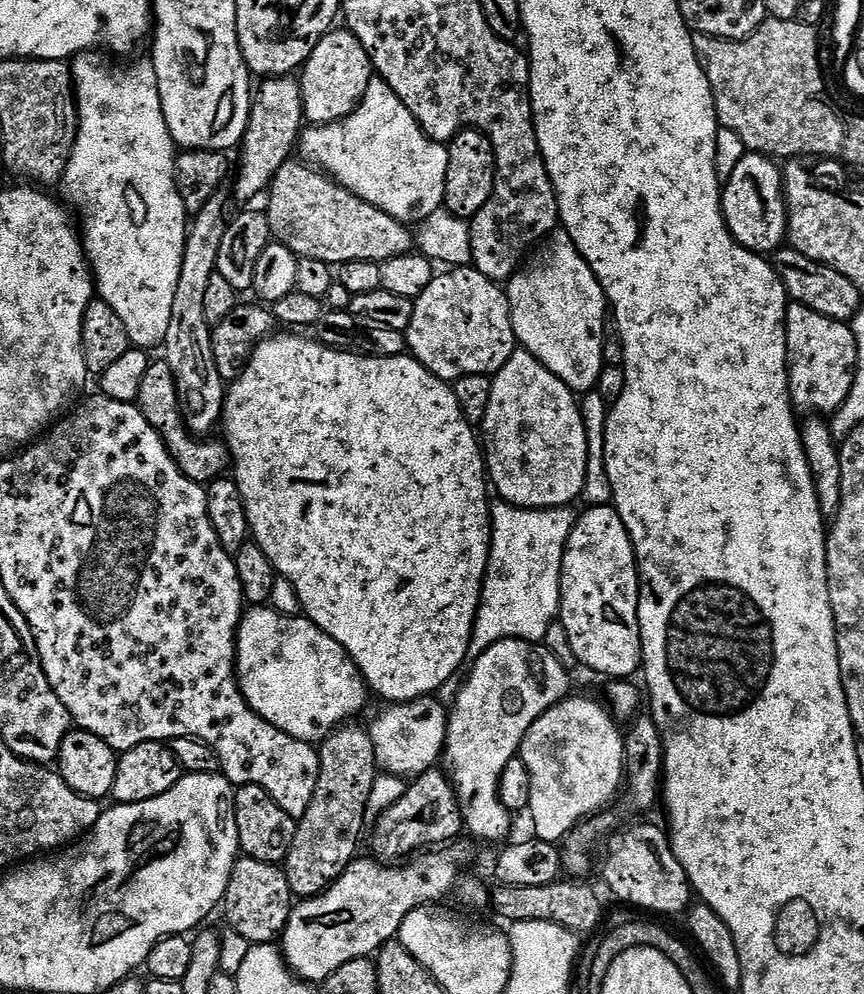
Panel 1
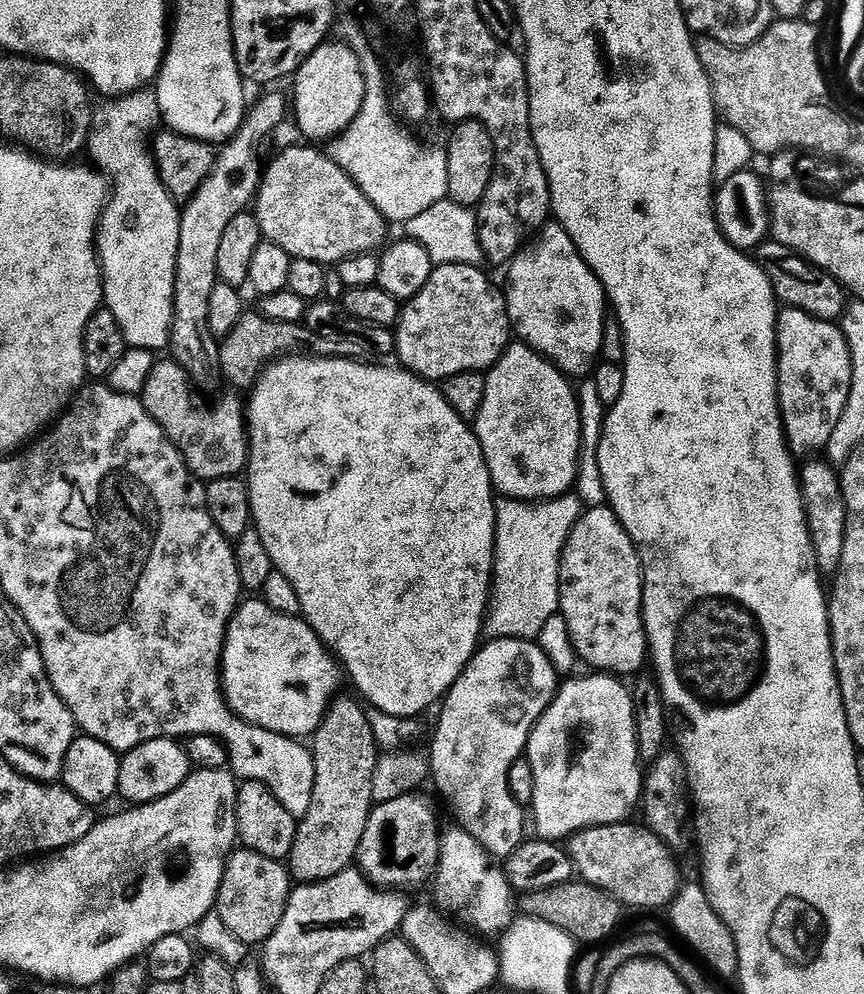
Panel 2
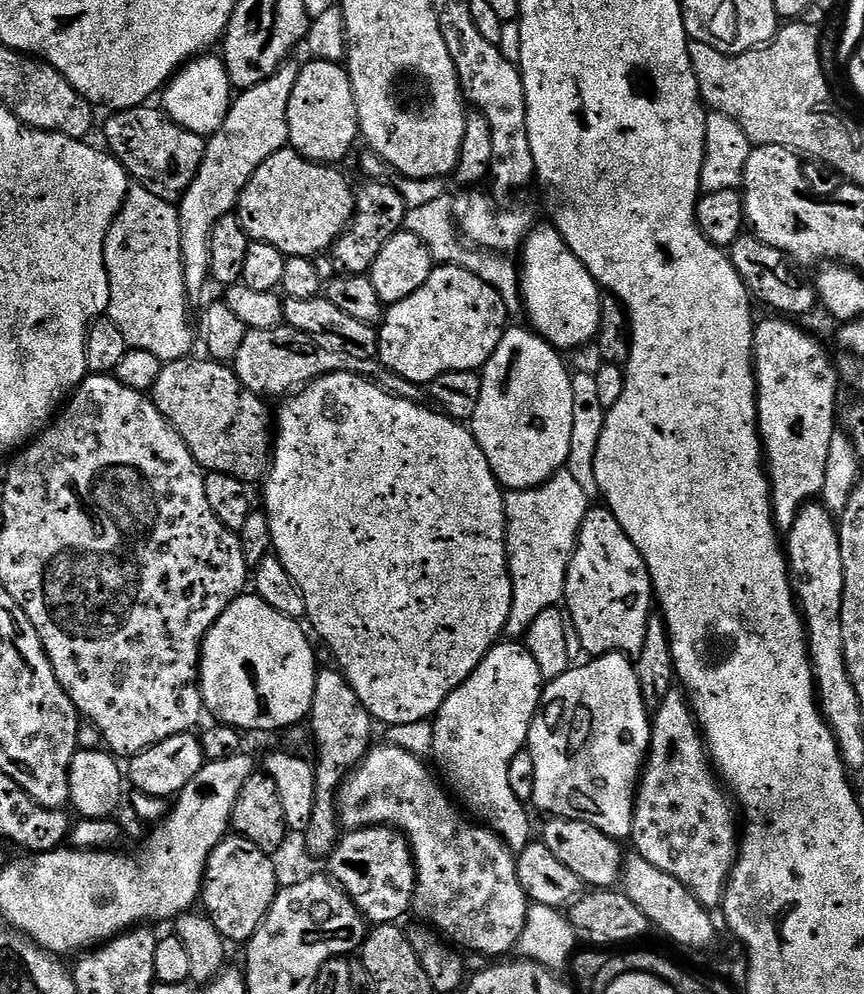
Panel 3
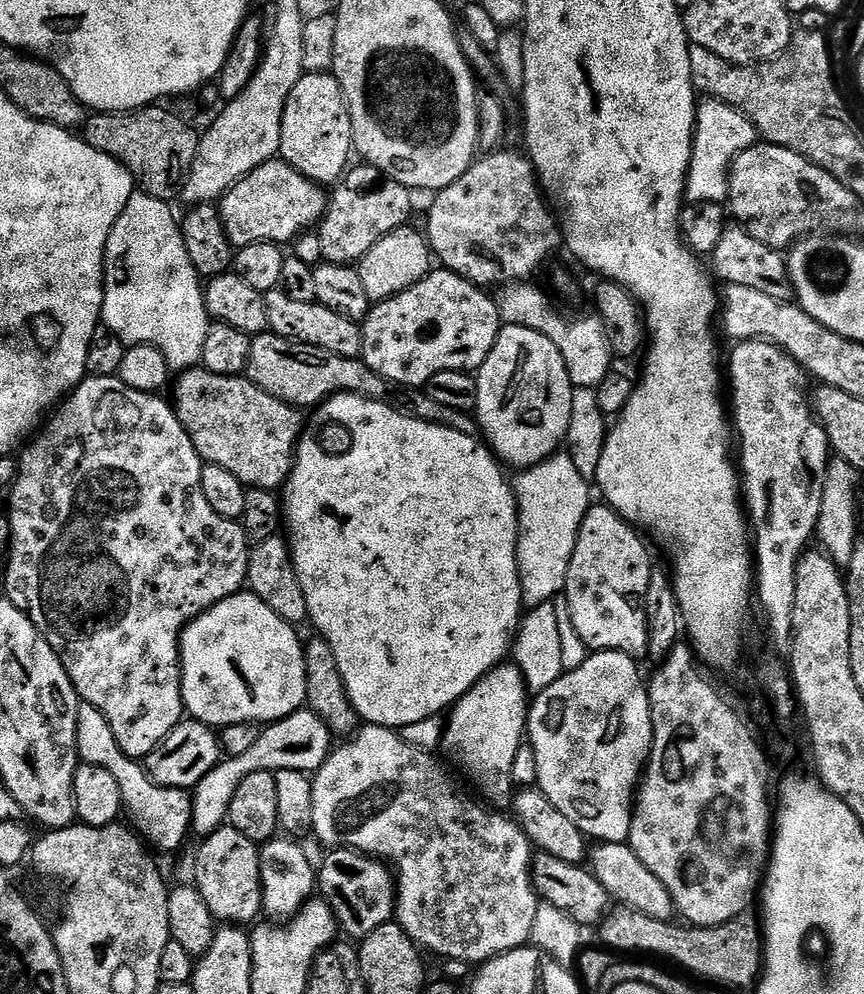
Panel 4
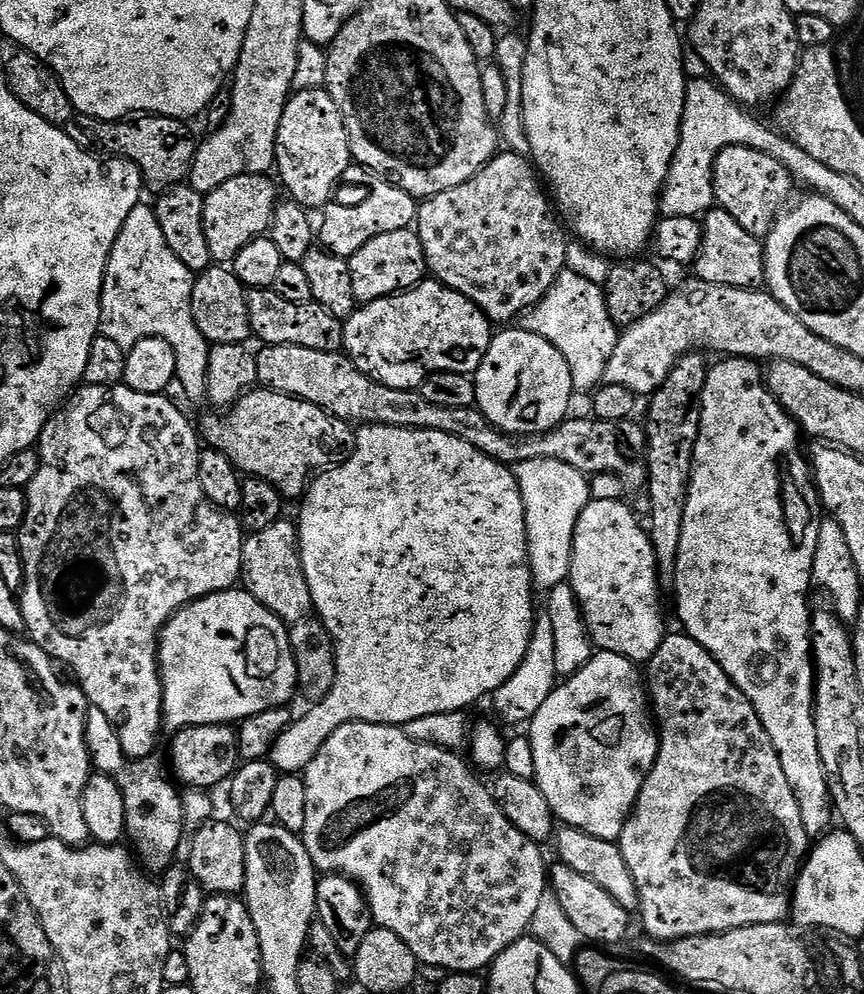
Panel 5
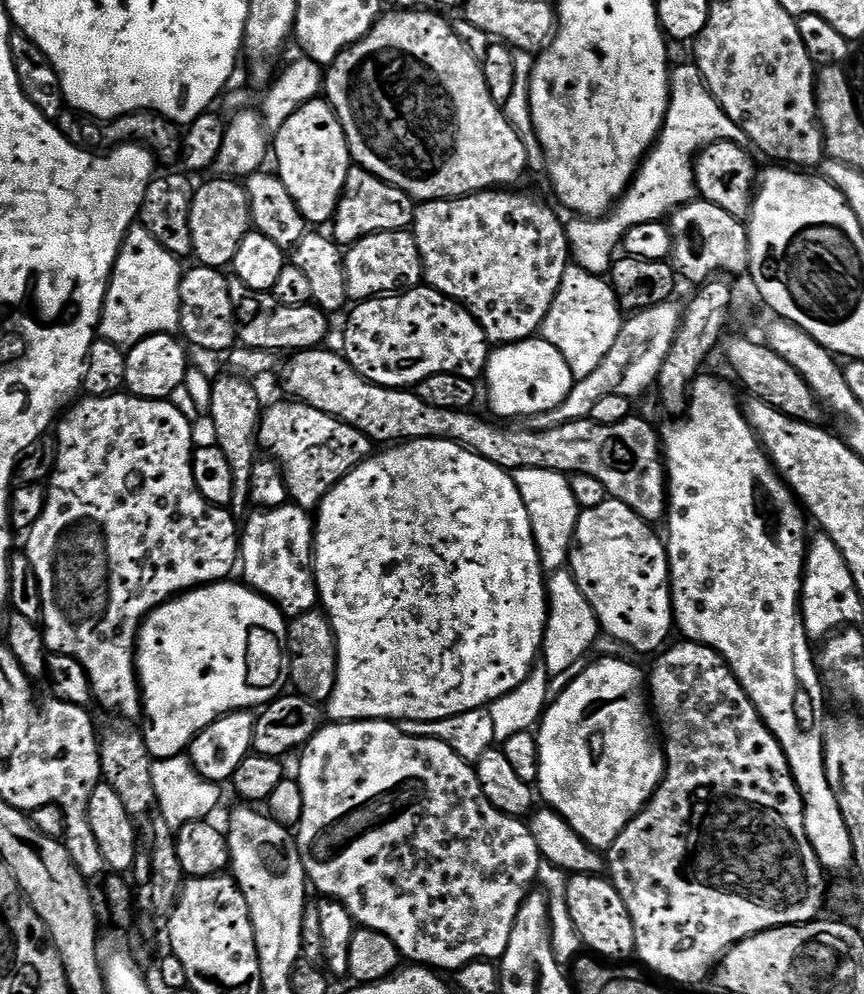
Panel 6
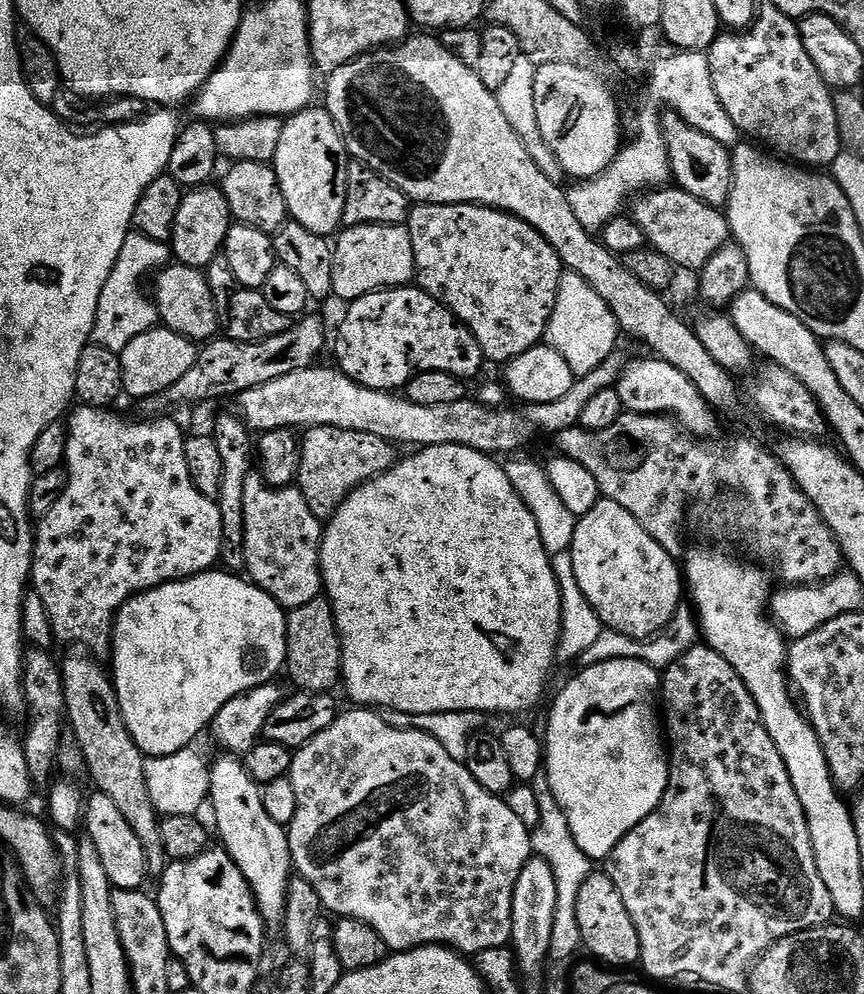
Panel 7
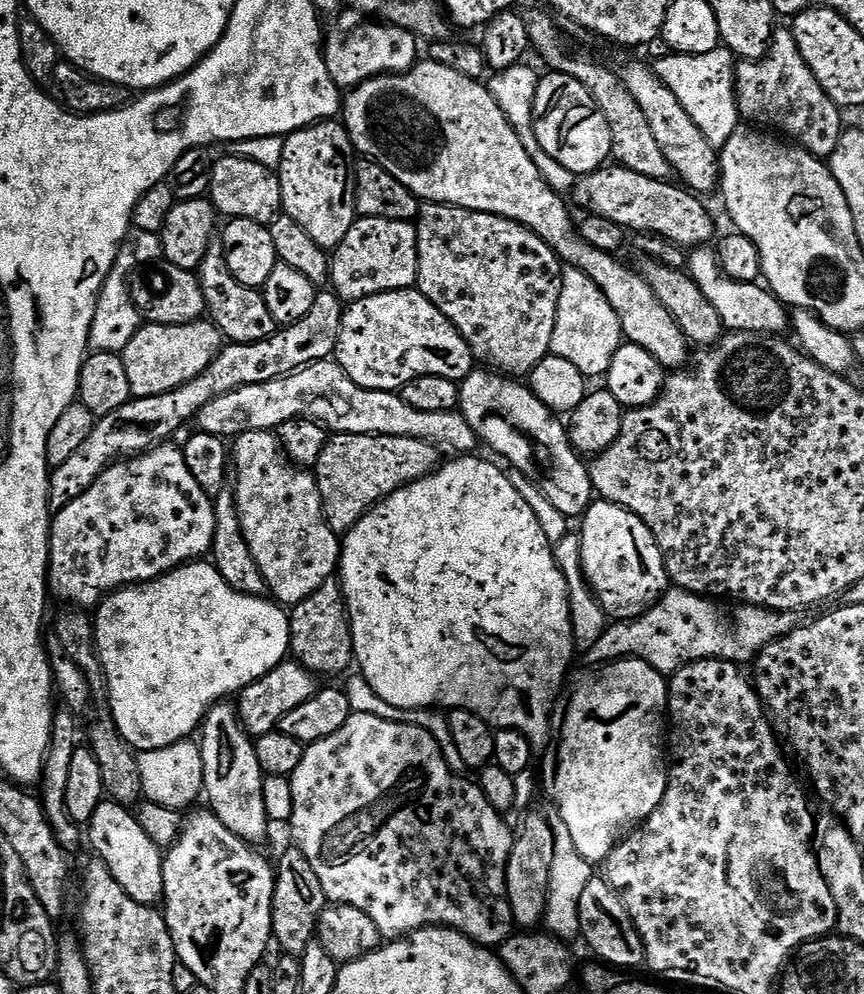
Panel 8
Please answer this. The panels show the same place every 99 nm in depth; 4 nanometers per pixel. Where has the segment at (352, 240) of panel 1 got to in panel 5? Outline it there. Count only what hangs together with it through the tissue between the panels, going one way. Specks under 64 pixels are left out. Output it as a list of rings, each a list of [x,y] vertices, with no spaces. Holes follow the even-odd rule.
[[[245,174],[238,178],[230,178],[230,182],[222,182],[222,186],[218,186],[218,190],[205,195],[204,229],[206,230],[206,243],[210,246],[210,254],[217,265],[231,265],[232,259],[238,254],[238,250],[242,250],[242,246],[246,246],[258,236],[265,235],[271,229],[274,210],[278,203],[278,195],[276,196],[276,188],[278,192],[277,181],[268,174],[252,175]]]

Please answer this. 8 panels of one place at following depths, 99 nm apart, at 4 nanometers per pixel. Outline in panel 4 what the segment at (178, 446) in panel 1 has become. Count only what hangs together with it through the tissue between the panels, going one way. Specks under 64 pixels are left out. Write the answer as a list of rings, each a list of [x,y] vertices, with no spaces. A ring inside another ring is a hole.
[[[203,366],[179,373],[175,377],[174,388],[175,384],[176,417],[182,422],[186,434],[190,434],[190,442],[194,442],[194,450],[198,450],[205,464],[230,470],[230,474],[234,474],[234,478],[238,478],[238,482],[242,482],[248,488],[283,489],[288,483],[288,475],[292,473],[296,450],[302,439],[300,431],[304,428],[304,420],[300,417],[303,415],[297,409],[266,394],[266,390],[262,390],[253,380],[243,375],[222,376]]]

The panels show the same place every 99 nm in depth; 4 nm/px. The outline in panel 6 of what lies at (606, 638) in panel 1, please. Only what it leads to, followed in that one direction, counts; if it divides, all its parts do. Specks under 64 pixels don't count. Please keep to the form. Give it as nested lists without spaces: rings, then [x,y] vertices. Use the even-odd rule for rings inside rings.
[[[611,498],[583,509],[572,539],[570,571],[578,582],[578,590],[586,594],[586,602],[594,606],[605,637],[636,652],[656,654],[669,643],[674,621],[668,550],[652,528],[655,527],[634,514],[630,506]]]

